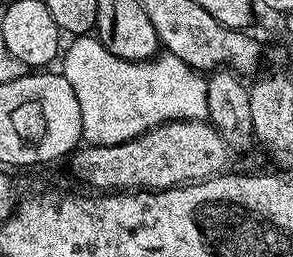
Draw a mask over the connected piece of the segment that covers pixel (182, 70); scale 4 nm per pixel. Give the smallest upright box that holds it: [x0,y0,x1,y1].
[61,35,209,147]

